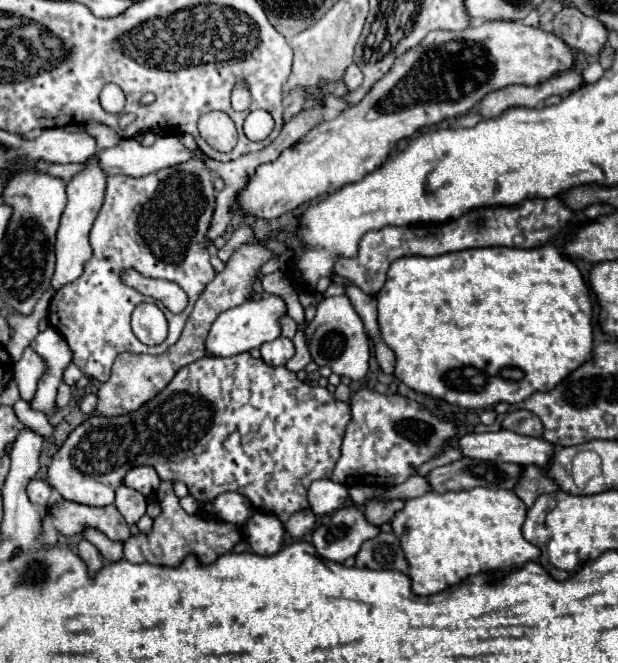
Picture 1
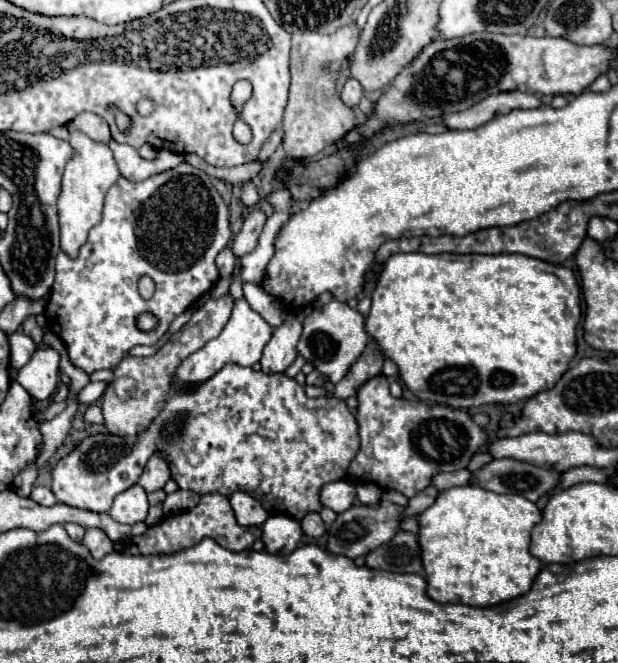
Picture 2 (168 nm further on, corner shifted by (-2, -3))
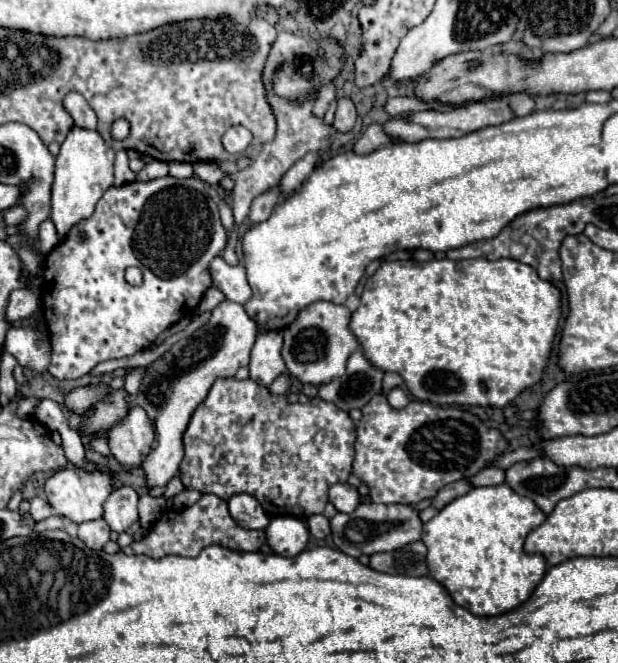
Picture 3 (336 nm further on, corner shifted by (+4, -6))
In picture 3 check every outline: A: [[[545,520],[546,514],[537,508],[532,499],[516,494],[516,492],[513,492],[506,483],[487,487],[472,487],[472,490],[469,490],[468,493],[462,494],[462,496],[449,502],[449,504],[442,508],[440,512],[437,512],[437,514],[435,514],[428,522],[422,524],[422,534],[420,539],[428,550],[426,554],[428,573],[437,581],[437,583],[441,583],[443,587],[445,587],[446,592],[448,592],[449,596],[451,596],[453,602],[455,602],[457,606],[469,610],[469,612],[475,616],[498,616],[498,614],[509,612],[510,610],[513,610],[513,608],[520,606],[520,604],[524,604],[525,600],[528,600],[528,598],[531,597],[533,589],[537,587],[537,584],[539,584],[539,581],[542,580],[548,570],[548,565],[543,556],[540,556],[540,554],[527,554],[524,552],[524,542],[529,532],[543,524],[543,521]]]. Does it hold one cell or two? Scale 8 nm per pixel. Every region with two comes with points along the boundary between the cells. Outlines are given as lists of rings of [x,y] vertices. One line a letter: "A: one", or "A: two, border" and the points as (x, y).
A: one

